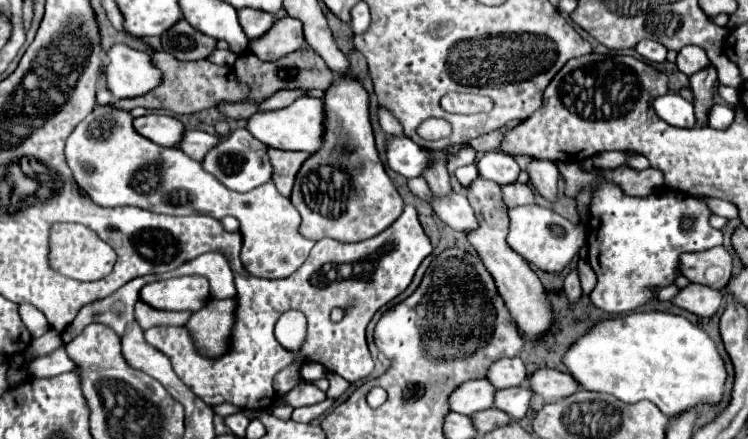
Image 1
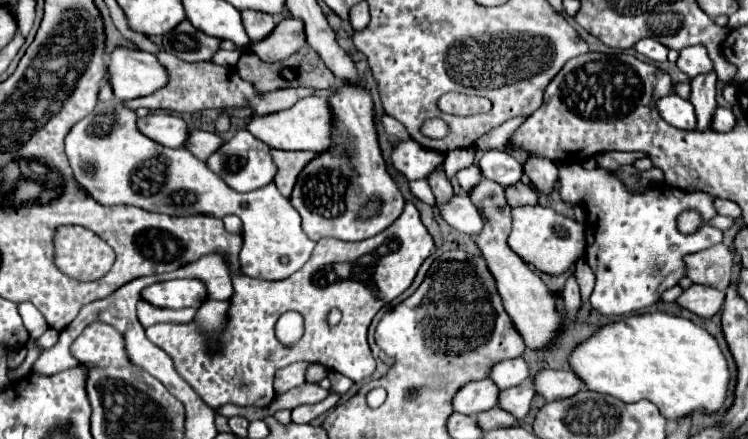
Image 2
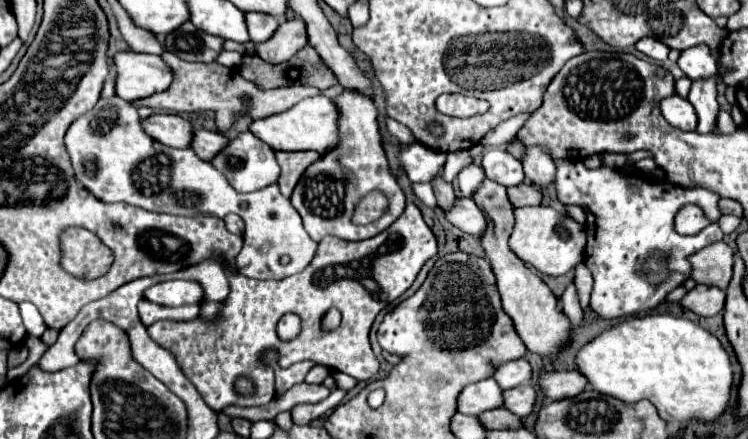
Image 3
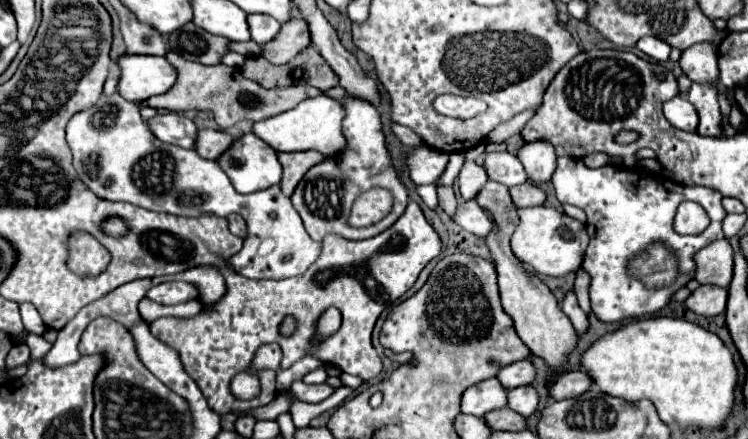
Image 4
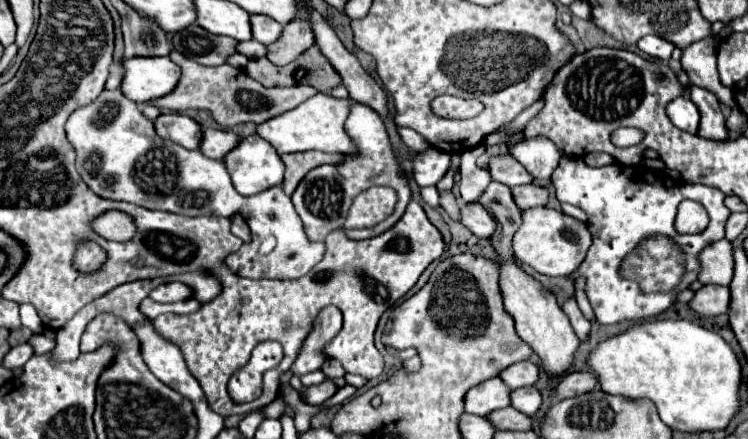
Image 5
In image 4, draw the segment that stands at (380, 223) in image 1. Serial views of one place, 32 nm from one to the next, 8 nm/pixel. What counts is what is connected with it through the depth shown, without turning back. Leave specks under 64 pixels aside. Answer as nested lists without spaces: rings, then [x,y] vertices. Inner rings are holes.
[[[350,94],[340,98],[340,104],[346,110],[346,116],[342,122],[342,134],[346,138],[346,148],[328,156],[324,162],[312,166],[312,170],[308,170],[308,174],[304,174],[304,178],[298,182],[298,186],[292,194],[292,204],[294,204],[296,212],[300,214],[306,232],[310,234],[312,240],[318,240],[318,242],[328,234],[376,236],[376,234],[384,232],[386,228],[390,228],[402,216],[406,202],[408,202],[406,188],[400,184],[400,180],[390,164],[390,156],[388,156],[384,134],[382,134],[380,114],[374,108],[374,104],[368,104],[362,98],[352,98]],[[370,188],[386,188],[392,192],[392,198],[394,198],[392,212],[388,216],[384,216],[380,222],[376,222],[374,226],[354,228],[348,224],[352,204],[354,204],[356,196],[360,196],[362,192],[366,192]]]

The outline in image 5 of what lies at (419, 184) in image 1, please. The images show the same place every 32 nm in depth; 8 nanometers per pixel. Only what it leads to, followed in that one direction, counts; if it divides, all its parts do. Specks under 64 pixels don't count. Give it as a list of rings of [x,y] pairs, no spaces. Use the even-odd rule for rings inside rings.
[[[426,186],[426,188],[420,188],[420,194],[424,198],[424,202],[432,208],[438,208],[438,190],[436,186]]]

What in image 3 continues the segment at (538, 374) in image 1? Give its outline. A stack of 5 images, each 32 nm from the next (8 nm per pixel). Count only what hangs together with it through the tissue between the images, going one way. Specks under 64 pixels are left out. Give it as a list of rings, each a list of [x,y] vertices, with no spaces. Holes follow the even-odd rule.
[[[572,370],[572,372],[542,372],[538,378],[538,386],[544,392],[548,400],[564,400],[564,398],[574,398],[582,390],[586,390],[586,378]]]

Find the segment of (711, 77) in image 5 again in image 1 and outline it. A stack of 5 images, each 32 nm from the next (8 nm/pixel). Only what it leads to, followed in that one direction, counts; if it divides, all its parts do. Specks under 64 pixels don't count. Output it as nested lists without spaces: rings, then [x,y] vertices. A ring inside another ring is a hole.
[[[684,46],[678,52],[678,58],[676,58],[676,66],[688,76],[702,70],[708,64],[710,64],[710,60],[708,60],[706,52],[702,48],[698,48],[698,46]]]

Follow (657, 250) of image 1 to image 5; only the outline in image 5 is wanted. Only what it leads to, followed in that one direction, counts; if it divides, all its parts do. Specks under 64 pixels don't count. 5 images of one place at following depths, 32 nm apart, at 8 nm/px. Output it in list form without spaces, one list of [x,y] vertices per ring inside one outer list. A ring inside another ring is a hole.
[[[562,156],[558,168],[552,174],[552,184],[556,188],[556,198],[560,202],[570,202],[582,208],[588,214],[588,230],[592,234],[592,246],[580,268],[572,274],[574,278],[586,276],[586,294],[596,314],[596,320],[602,324],[616,324],[622,320],[640,320],[664,312],[676,298],[676,294],[688,288],[698,274],[698,252],[724,238],[724,222],[730,216],[730,210],[724,206],[724,194],[716,188],[704,184],[686,184],[674,180],[666,172],[656,172],[646,166],[622,166],[608,164],[602,168],[590,168],[582,158]],[[680,200],[700,202],[708,216],[710,224],[700,234],[678,234],[674,230],[674,216]],[[652,234],[668,234],[680,250],[684,250],[684,278],[678,286],[668,290],[668,294],[644,294],[636,282],[630,282],[620,276],[622,260]]]

